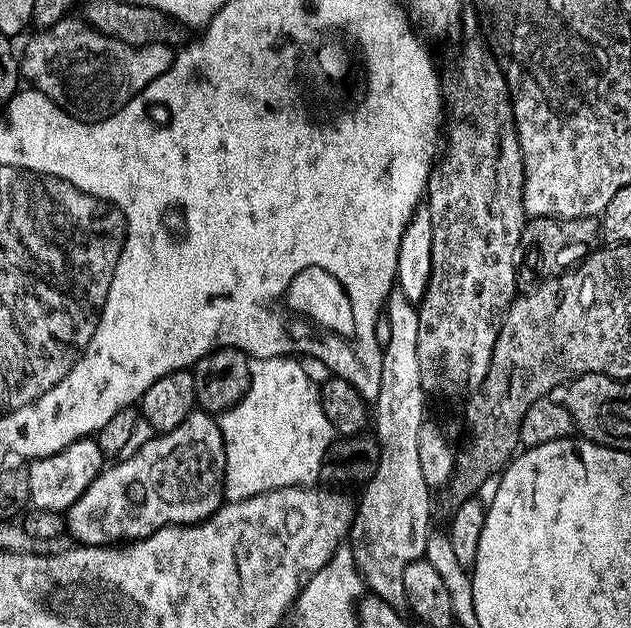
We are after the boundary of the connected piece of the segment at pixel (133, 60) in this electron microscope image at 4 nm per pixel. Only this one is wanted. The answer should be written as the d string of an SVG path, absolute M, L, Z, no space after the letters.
M63 19L38 31L38 36L30 38L25 53L20 53L19 63L22 77L76 120L107 119L173 65L175 52L170 45L145 44L137 48L73 19Z

